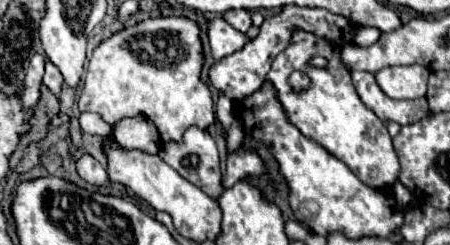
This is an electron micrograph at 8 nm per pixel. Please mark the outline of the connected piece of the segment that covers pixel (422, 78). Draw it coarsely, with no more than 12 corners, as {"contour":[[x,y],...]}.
{"contour":[[381,69],[375,79],[391,99],[421,99],[429,69]]}

